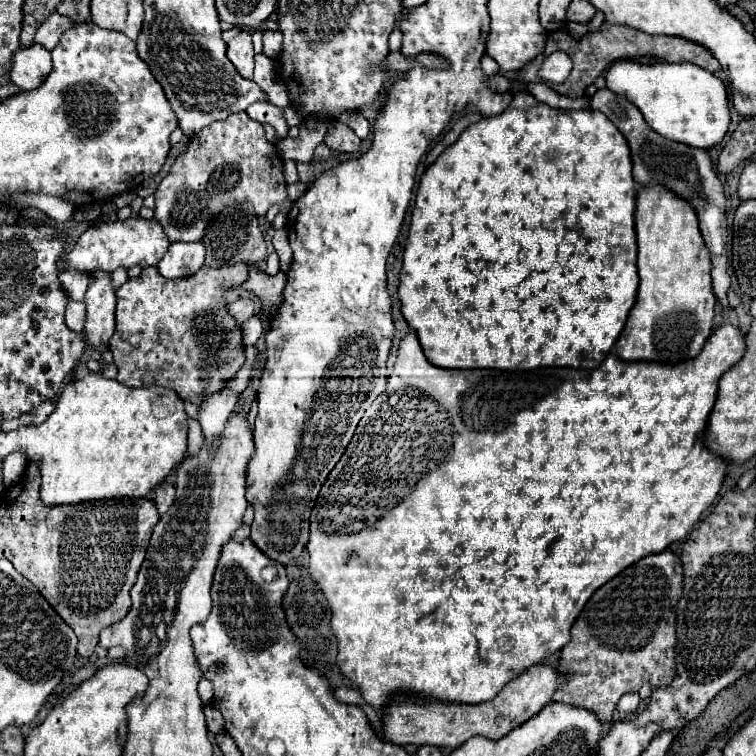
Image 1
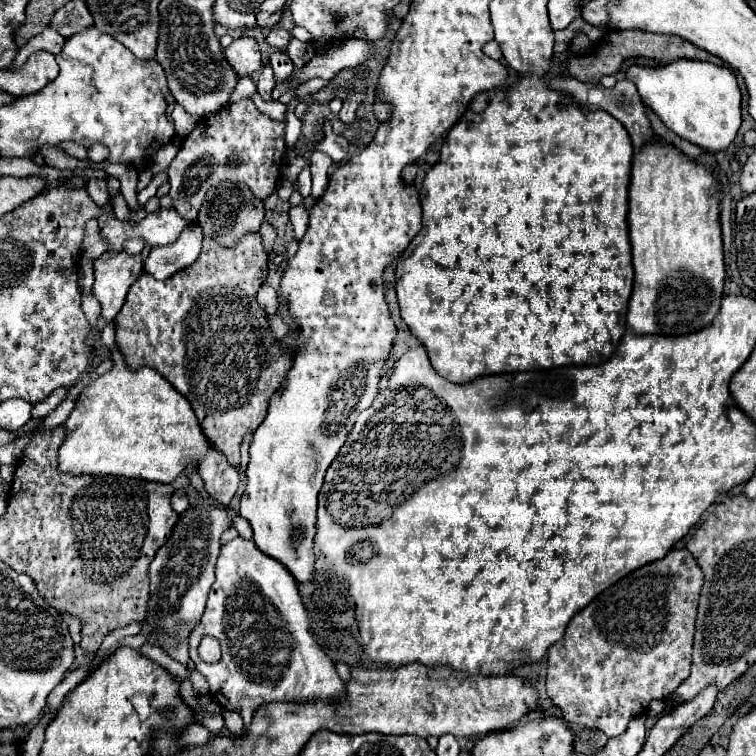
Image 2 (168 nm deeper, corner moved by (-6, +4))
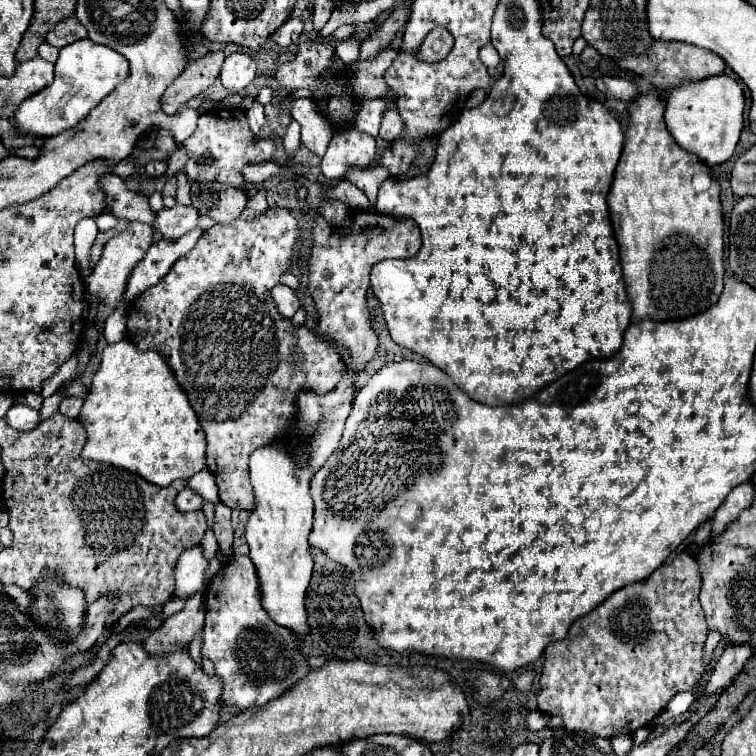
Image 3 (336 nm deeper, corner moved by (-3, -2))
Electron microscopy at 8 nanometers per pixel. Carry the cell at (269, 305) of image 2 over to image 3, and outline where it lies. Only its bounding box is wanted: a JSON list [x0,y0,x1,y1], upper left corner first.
[272,285,300,319]

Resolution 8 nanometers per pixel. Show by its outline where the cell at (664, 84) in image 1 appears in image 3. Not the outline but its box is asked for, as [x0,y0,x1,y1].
[664,75,744,167]

